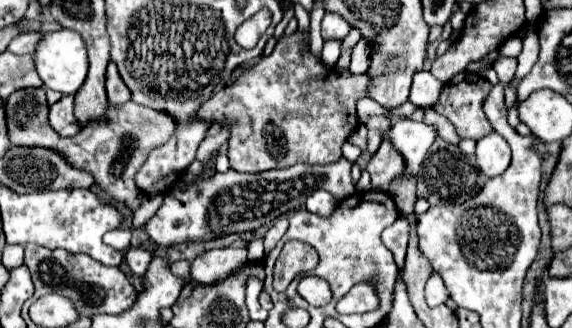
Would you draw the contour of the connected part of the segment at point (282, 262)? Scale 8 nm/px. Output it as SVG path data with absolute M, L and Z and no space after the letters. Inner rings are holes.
M299 240L285 242L273 269L274 287L281 292L285 291L296 276L315 270L317 264L319 256L313 246Z

